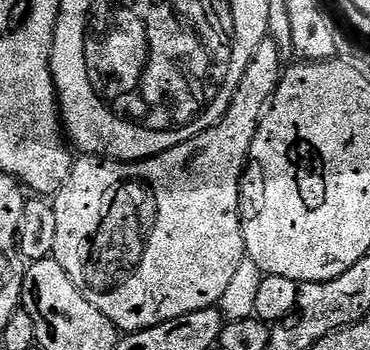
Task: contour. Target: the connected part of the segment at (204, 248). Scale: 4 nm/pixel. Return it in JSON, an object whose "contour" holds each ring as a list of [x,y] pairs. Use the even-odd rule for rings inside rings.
{"contour":[[[265,38],[262,44],[258,44],[258,52],[254,52],[254,56],[250,60],[250,64],[246,68],[246,72],[242,76],[242,80],[238,84],[238,88],[232,97],[232,103],[228,105],[228,111],[220,117],[220,121],[215,126],[211,126],[209,130],[203,130],[200,134],[194,134],[190,140],[186,140],[182,144],[178,144],[174,148],[164,150],[160,154],[155,154],[153,158],[141,158],[139,162],[117,162],[109,160],[104,156],[80,156],[72,163],[72,171],[66,180],[66,184],[54,196],[54,207],[57,216],[57,232],[55,233],[54,246],[51,257],[56,259],[56,263],[66,272],[66,276],[70,276],[70,280],[78,289],[86,296],[86,300],[90,300],[90,304],[94,304],[94,308],[98,308],[98,312],[102,312],[116,326],[117,331],[131,332],[133,330],[141,330],[142,328],[150,328],[154,324],[162,324],[166,320],[174,320],[178,316],[186,316],[186,312],[198,312],[205,310],[219,303],[220,297],[226,292],[226,288],[230,288],[230,280],[234,277],[234,272],[238,272],[238,264],[242,264],[246,260],[244,253],[244,241],[242,240],[242,224],[240,223],[240,183],[244,177],[244,171],[248,164],[248,153],[254,144],[254,136],[256,130],[260,126],[260,119],[264,117],[266,107],[271,103],[272,98],[276,95],[276,89],[282,77],[282,65],[280,66],[280,58],[282,51],[278,48],[278,44],[272,38]]]}

